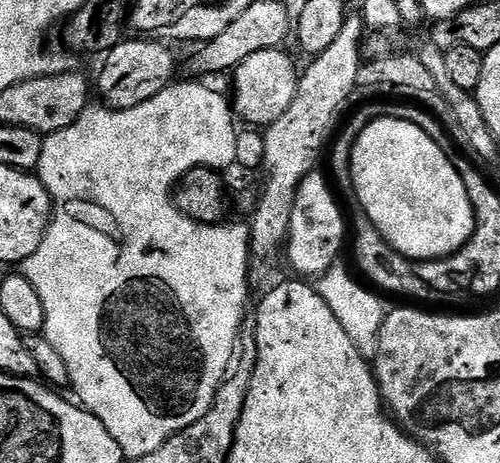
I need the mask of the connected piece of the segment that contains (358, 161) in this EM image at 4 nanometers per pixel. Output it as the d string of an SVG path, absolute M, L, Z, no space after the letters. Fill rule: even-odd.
M375 118L360 132L350 153L353 197L362 205L368 220L396 252L411 260L446 258L456 253L472 236L474 209L468 200L464 180L452 164L449 153L441 150L417 122L399 118Z

